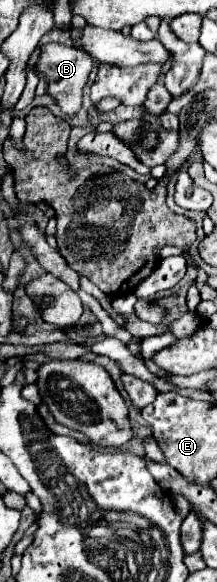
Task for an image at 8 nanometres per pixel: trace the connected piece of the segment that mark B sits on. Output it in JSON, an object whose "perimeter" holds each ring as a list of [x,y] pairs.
{"perimeter":[[[60,43],[42,45],[40,51],[42,53],[40,53],[38,63],[34,65],[34,73],[40,79],[48,81],[46,93],[50,97],[54,97],[54,101],[60,105],[60,109],[66,115],[70,115],[70,117],[78,115],[78,111],[80,111],[80,91],[84,89],[84,85],[88,81],[94,59],[86,51],[80,51],[80,49],[74,49],[74,47],[68,47],[68,45],[60,45]]]}

